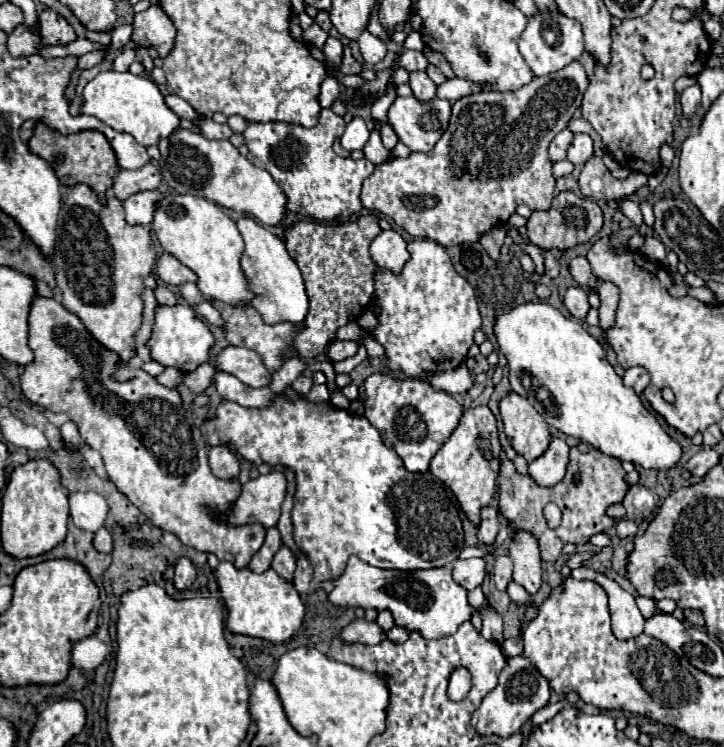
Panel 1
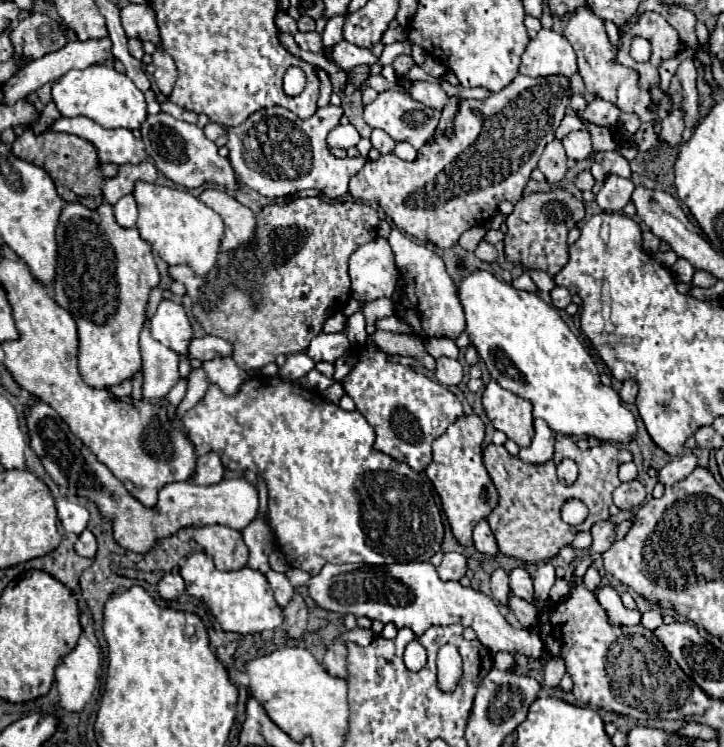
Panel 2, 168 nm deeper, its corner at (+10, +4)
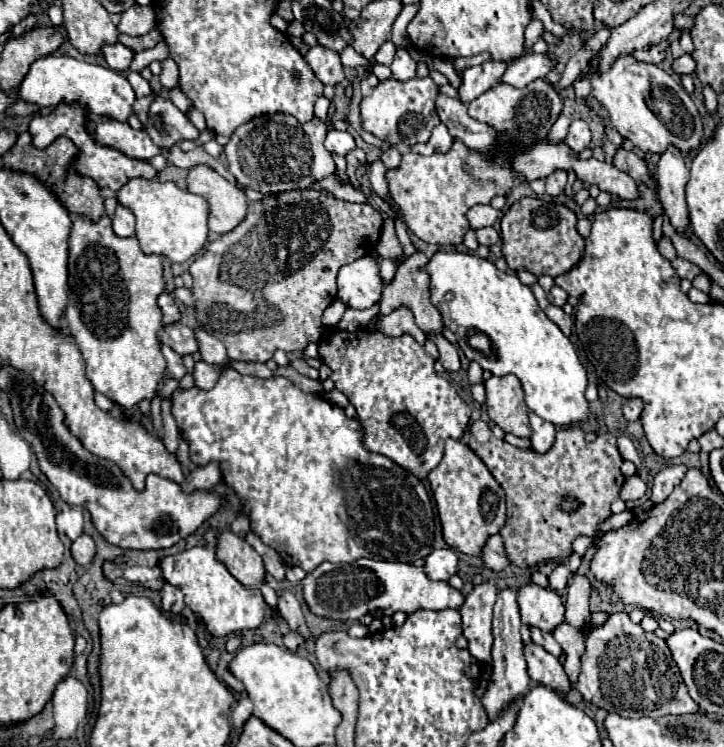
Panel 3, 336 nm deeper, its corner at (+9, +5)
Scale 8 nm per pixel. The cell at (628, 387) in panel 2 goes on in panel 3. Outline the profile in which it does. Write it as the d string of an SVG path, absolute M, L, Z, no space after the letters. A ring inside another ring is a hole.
M631 397L631 399L627 399L627 403L623 405L623 415L625 415L627 421L639 419L641 411L643 411L643 401L641 401L639 397Z

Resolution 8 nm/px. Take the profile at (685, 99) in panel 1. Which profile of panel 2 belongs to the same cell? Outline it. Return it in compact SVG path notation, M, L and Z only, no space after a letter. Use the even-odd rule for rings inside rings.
M672 110L670 116L662 122L662 130L660 130L660 138L670 146L680 146L682 142L682 132L684 132L684 120L682 120L682 112L680 110Z

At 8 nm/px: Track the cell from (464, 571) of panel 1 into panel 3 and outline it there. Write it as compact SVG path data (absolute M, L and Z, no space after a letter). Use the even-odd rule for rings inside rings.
M451 547L445 549L437 549L433 553L429 553L425 557L425 573L433 579L433 581L449 581L451 575L457 573L457 555Z

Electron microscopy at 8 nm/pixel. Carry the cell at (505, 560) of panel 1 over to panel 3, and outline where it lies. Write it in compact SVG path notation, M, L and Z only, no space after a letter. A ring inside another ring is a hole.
M503 589L499 591L497 603L495 603L495 615L493 615L493 675L491 675L491 683L485 691L485 695L481 697L483 707L489 715L489 719L495 719L497 713L511 701L511 699L523 699L523 693L527 691L531 679L527 673L527 665L525 665L525 657L523 657L523 641L519 635L519 627L521 627L521 617L519 617L519 607L517 607L517 599L515 599L515 591L511 589Z

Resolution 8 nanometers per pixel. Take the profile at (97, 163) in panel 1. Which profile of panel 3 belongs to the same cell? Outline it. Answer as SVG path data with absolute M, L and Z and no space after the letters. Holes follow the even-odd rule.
M21 133L17 143L3 155L3 163L9 169L35 175L47 189L51 189L57 195L57 199L63 203L63 207L69 213L87 215L89 219L99 221L99 217L105 213L105 207L103 207L103 199L101 199L101 191L99 191L97 183L91 177L77 177L71 171L71 165L73 165L73 159L77 157L77 153L79 153L77 145L67 137L57 137L47 149L37 149L31 143L31 135Z

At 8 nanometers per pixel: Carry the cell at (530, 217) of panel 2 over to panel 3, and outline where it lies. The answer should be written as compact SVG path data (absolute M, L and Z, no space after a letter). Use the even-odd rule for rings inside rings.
M523 197L509 207L501 219L501 239L503 239L503 257L513 271L525 269L533 275L551 275L557 277L569 271L583 255L585 239L575 229L575 213L553 201L543 201L539 197ZM553 257L553 261L545 261Z

